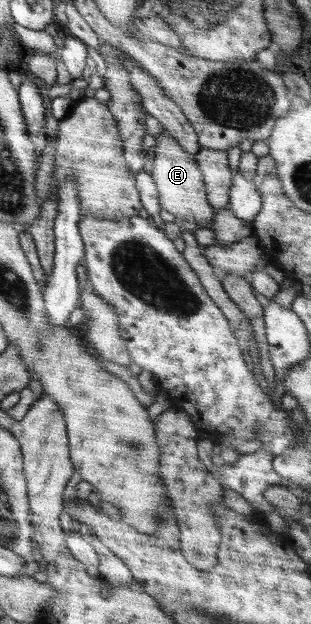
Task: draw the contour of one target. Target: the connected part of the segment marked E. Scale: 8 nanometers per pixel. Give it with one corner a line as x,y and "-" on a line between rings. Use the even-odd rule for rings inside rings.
166,131
151,137
148,145
154,148
154,162
148,170
155,181
161,209
169,211
181,220
186,219
196,225
206,225
213,219
216,210
208,203
203,175
195,156
184,151
178,141

